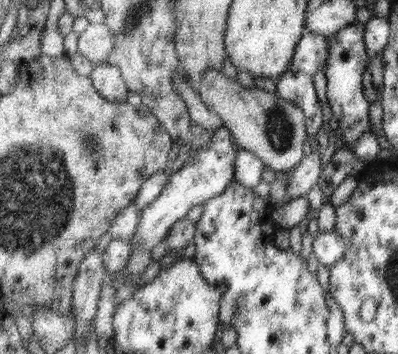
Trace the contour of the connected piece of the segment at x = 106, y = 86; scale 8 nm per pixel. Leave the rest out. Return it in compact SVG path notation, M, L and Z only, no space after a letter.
M108 63L96 65L90 76L98 92L114 102L126 102L130 94L129 86L124 80L122 71L118 66Z

